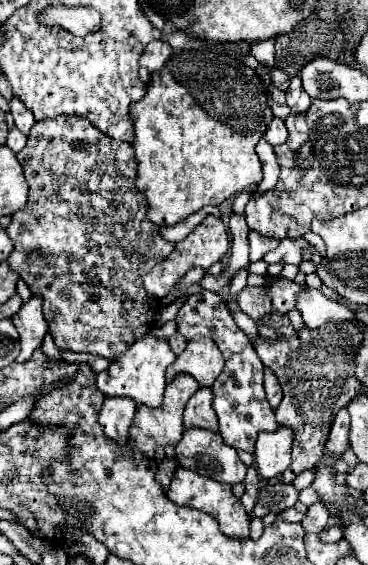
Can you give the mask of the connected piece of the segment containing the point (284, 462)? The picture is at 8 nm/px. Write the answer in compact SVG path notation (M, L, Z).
M278 425L276 431L260 431L254 447L254 459L258 465L258 473L264 479L282 475L290 465L290 449L292 449L294 433L292 429Z

